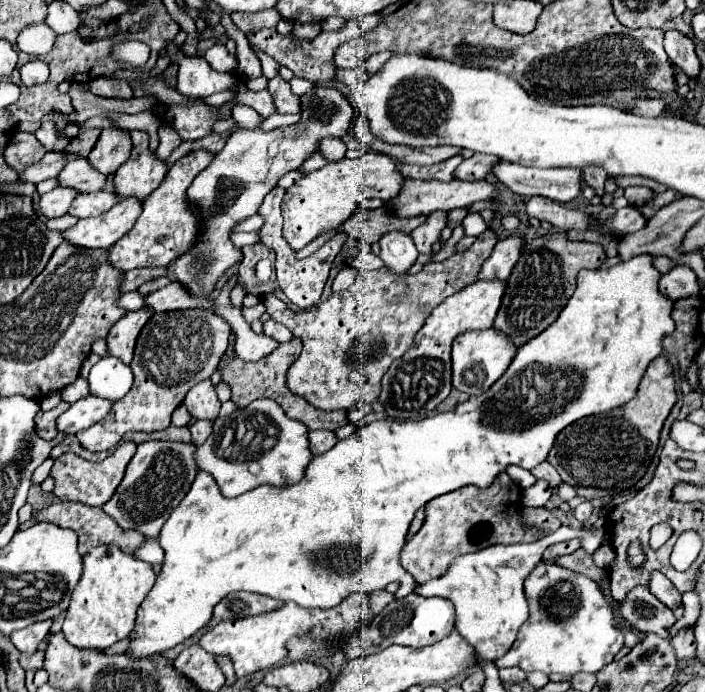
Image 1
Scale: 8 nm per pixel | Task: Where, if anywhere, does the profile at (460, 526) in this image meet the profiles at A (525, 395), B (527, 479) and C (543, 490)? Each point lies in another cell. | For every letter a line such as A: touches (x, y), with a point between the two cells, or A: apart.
A: touches (465, 487)
B: touches (514, 480)
C: touches (521, 499)

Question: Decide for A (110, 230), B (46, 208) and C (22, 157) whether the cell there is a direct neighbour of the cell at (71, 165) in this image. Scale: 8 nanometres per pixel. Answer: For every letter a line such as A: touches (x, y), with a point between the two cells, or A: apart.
A: apart
B: touches (69, 188)
C: apart

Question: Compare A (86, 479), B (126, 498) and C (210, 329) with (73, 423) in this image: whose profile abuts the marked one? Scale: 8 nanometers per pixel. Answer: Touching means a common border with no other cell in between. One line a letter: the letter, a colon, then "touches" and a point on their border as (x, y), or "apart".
A: apart
B: apart
C: touches (97, 421)

